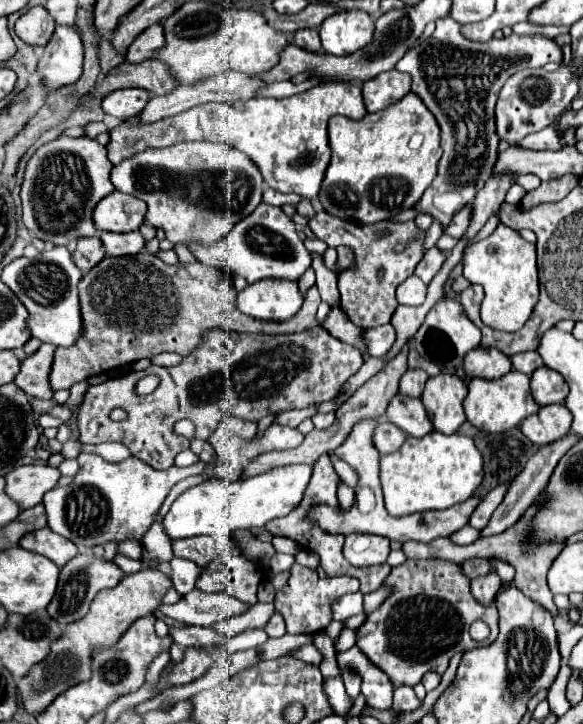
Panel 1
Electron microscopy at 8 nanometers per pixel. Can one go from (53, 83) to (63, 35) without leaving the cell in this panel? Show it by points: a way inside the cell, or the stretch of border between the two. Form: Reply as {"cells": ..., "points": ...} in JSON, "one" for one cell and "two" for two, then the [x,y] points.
{"cells":"one","points":[[71,59]]}

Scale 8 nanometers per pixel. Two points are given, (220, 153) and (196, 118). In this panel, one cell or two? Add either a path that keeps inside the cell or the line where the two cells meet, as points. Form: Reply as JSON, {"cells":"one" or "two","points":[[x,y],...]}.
{"cells":"two","points":[[151,148],[163,148],[187,141],[221,142],[248,155],[249,159],[252,159],[253,163],[256,164],[257,169],[260,169],[265,185]]}

